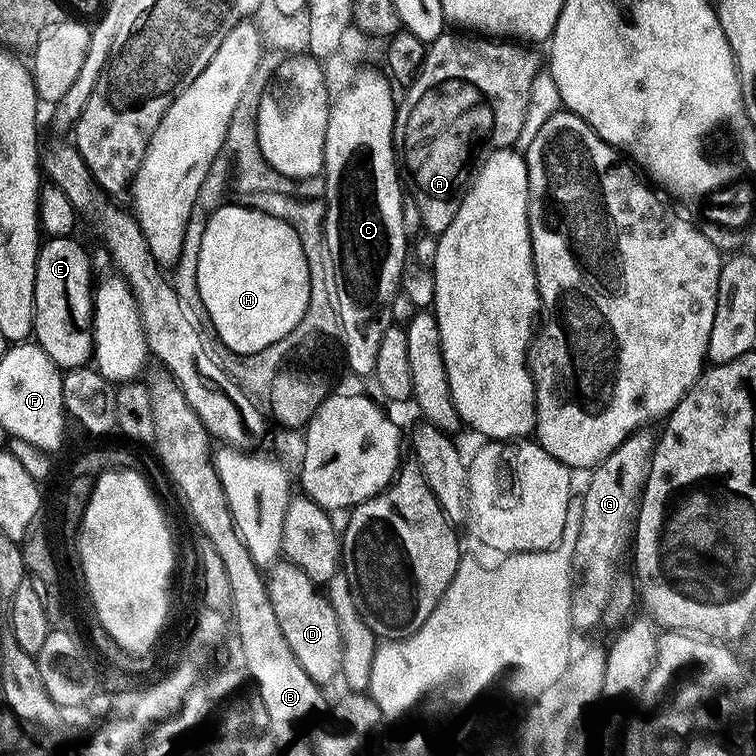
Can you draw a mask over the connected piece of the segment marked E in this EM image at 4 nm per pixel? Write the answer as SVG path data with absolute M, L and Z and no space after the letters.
M71 235L45 239L36 259L32 336L61 370L85 367L93 359L92 264L88 252Z

